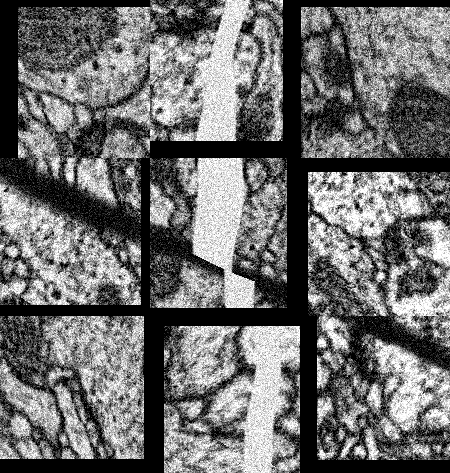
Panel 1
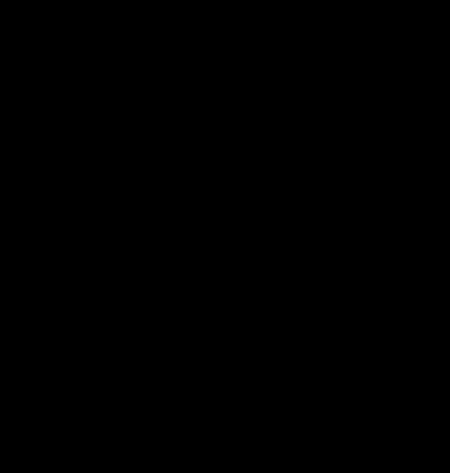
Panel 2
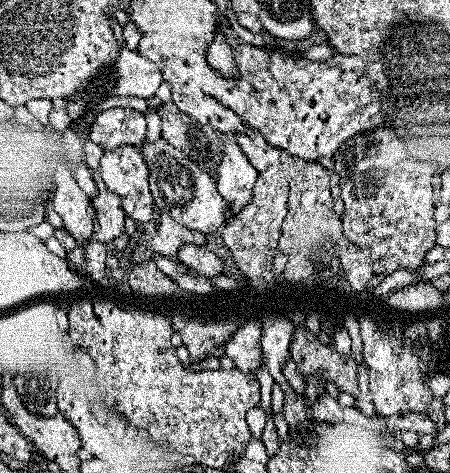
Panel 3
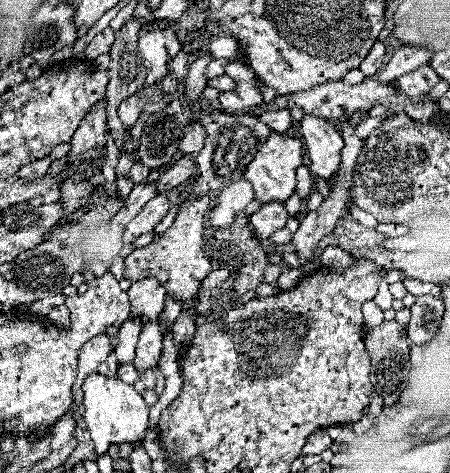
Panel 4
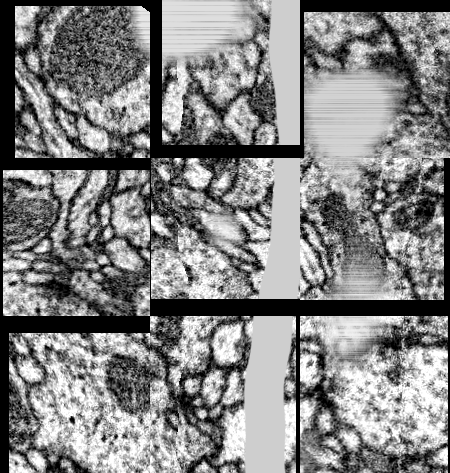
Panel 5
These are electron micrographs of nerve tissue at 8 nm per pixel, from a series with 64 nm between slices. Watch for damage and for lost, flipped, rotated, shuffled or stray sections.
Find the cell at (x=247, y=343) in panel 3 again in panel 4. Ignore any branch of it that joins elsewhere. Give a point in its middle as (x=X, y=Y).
(x=148, y=349)

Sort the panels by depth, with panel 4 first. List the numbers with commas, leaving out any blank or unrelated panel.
4, 5, 1, 3

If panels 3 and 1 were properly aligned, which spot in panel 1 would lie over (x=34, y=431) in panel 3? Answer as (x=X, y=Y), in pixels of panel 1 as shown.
(x=23, y=404)

